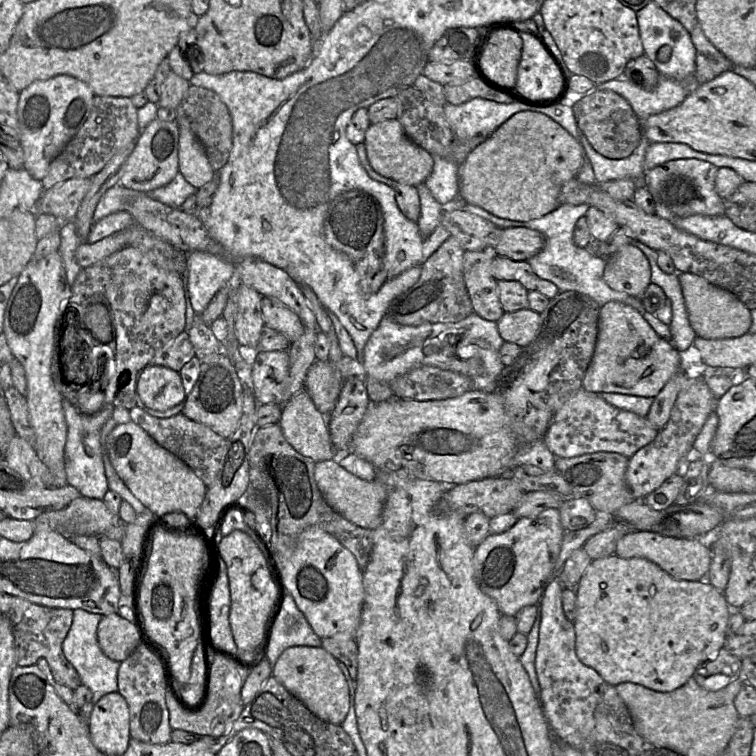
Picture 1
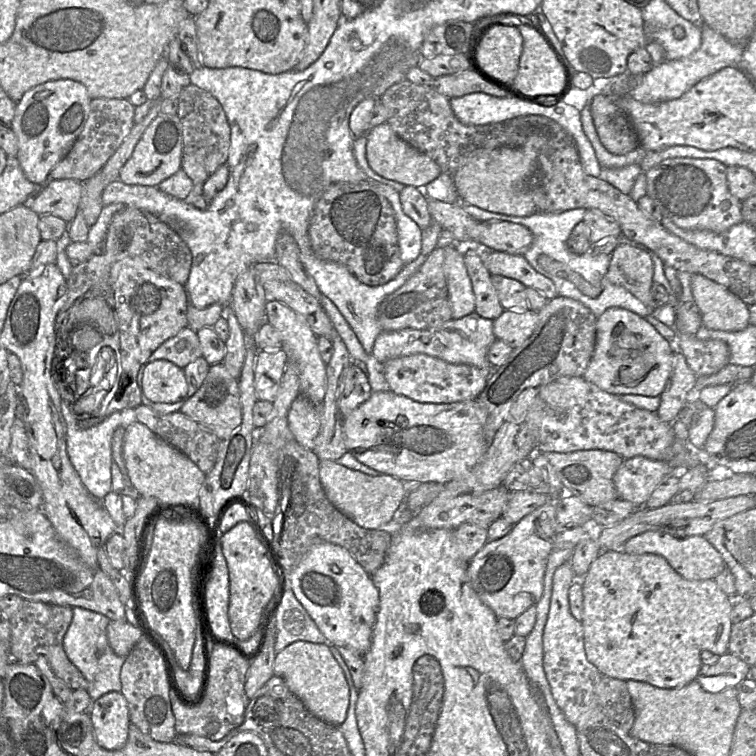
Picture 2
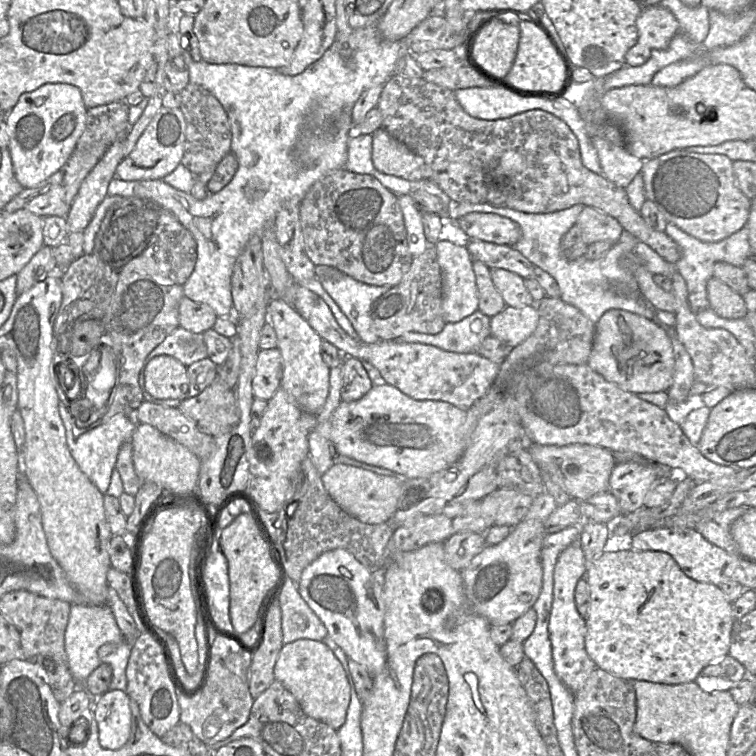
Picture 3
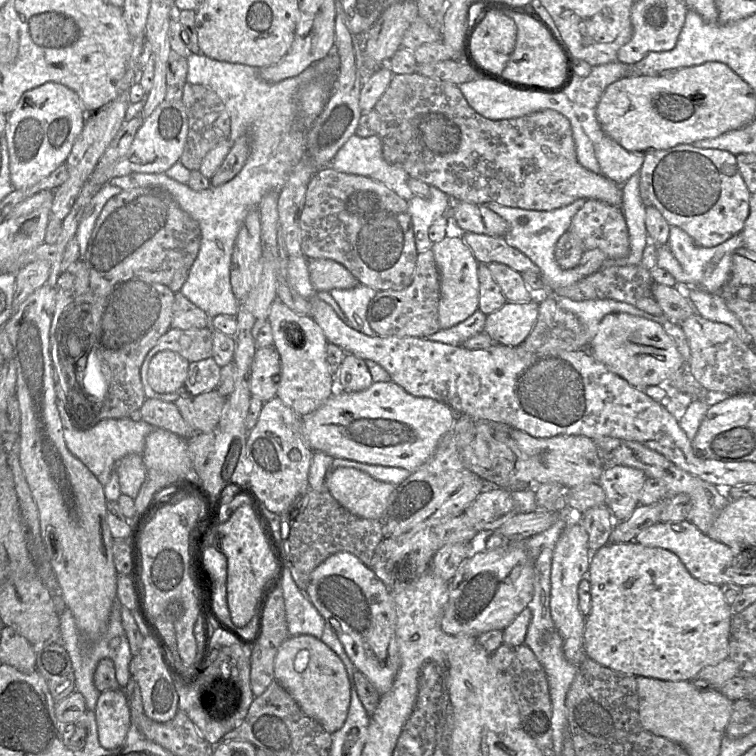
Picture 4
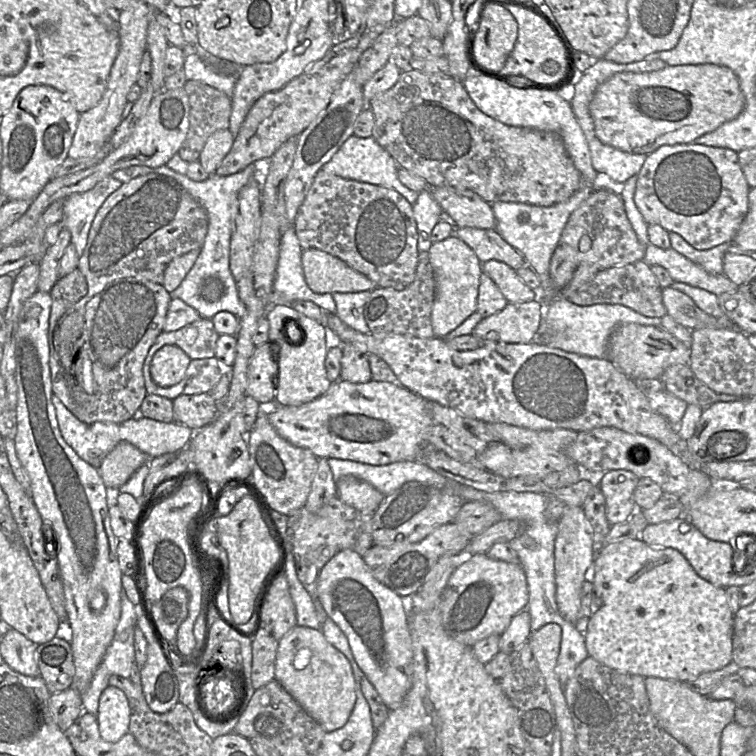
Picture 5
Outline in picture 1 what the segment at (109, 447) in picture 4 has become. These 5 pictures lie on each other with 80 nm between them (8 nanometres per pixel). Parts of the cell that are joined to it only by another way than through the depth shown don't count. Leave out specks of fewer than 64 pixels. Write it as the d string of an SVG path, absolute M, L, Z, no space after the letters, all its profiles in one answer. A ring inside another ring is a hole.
M63 398L62 407L67 424L65 445L66 483L75 487L82 496L103 500L109 490L102 457L100 432L105 422L112 417L113 405L104 403L94 415L83 414L70 400Z

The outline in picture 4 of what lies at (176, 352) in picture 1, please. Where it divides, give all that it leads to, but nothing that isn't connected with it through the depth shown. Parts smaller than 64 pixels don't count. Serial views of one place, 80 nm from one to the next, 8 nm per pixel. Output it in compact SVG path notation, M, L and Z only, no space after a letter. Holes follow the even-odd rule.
M208 326L201 329L170 328L148 352L153 356L163 350L177 352L188 362L197 362L212 357L213 332Z

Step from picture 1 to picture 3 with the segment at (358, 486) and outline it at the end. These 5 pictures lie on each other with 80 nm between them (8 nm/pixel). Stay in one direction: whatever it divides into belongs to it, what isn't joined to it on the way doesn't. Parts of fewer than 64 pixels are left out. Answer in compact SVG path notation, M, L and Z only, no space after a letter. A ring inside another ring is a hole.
M335 463L322 475L322 483L329 496L343 511L363 523L374 525L391 520L402 493L403 479Z

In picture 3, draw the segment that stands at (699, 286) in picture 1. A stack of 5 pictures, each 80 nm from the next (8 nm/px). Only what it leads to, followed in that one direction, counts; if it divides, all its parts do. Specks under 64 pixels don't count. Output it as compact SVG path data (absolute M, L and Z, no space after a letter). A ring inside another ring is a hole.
M712 277L707 283L709 308L725 319L742 319L748 313L741 295L721 280Z

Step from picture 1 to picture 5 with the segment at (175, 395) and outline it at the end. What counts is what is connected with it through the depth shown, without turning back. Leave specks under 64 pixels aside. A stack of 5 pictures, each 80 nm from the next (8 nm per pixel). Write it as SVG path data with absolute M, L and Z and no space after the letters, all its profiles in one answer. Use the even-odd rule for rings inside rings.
M164 345L151 360L151 378L160 387L174 386L184 378L190 362L191 358L180 347Z

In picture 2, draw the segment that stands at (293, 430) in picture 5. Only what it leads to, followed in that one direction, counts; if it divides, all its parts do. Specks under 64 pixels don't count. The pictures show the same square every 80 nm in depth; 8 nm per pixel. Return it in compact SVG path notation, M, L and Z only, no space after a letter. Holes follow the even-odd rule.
M391 390L372 392L370 398L343 418L342 432L346 449L359 462L383 475L393 476L408 485L445 484L466 474L485 452L483 434L485 408L477 399L454 403L419 403Z

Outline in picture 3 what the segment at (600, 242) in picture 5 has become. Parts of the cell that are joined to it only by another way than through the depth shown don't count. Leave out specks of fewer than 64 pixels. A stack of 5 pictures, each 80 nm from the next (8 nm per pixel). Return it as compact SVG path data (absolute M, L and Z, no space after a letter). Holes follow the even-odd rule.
M584 206L575 223L581 230L583 240L590 245L599 241L615 244L623 233L623 227L612 216L591 206Z

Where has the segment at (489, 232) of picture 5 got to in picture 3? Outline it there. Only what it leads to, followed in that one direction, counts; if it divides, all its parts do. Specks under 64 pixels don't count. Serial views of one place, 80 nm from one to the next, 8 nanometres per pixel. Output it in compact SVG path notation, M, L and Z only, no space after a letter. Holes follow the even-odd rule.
M478 239L466 241L466 247L473 258L489 269L502 268L523 279L534 279L544 289L546 296L559 298L560 289L556 280L546 271L529 261L520 251L509 245L499 245Z

